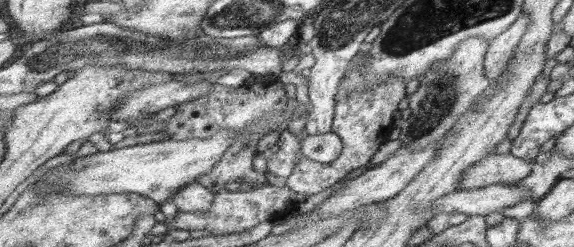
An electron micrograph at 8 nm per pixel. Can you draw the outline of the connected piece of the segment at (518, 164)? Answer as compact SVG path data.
M491 154L469 168L458 184L459 190L485 188L494 184L516 184L523 180L536 165L535 159L521 159L511 155Z

